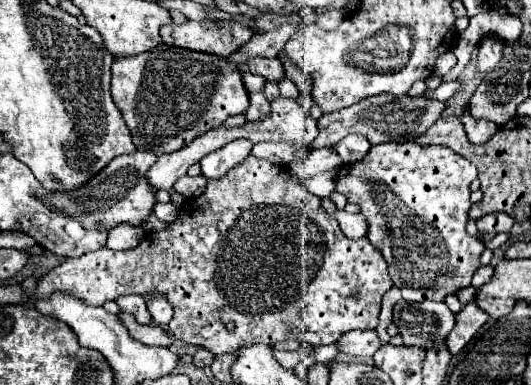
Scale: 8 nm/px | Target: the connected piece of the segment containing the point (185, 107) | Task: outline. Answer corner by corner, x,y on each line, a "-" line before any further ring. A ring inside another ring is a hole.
159,44
157,48
143,52
139,56
117,58
113,62
113,78
111,78
111,94
115,106
121,110
137,150
147,150
157,156
163,152
177,152
187,146
197,136
219,128
229,116
243,114
249,106
249,94
243,84
243,76
237,66
229,62
229,58
185,50
177,46

